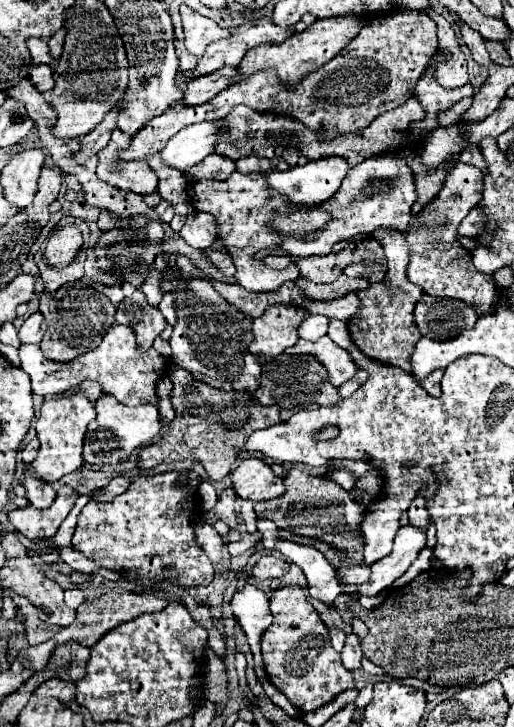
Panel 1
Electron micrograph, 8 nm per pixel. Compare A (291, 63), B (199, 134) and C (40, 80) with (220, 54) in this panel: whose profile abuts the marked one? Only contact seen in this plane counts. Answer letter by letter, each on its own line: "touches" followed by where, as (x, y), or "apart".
A: touches (264, 43)
B: apart
C: apart

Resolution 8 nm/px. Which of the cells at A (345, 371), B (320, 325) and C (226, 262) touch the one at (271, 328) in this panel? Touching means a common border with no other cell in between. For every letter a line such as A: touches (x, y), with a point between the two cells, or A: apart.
A: touches (291, 346)
B: touches (301, 324)
C: apart

